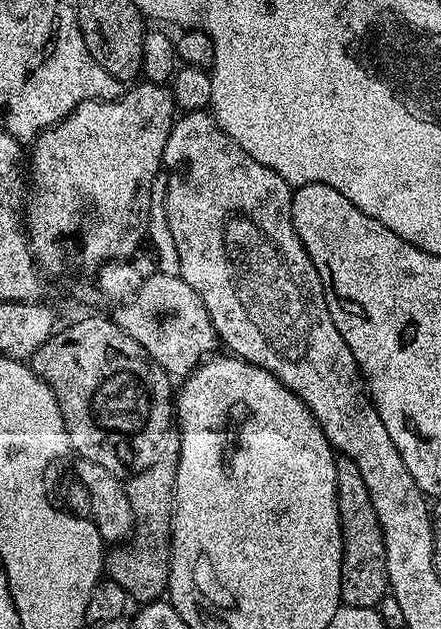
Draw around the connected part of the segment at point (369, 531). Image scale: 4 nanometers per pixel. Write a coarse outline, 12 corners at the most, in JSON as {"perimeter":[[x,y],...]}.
{"perimeter":[[355,461],[335,465],[341,601],[389,591],[379,517]]}

